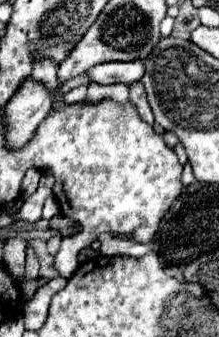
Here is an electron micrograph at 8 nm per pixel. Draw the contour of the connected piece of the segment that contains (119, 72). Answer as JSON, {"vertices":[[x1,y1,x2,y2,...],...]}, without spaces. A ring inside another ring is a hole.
{"vertices":[[120,61,120,63,100,63,86,71,88,79,92,83,100,85,112,85,112,83,124,83,132,85,142,79,144,65,142,61]]}

